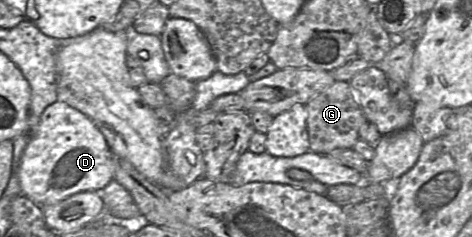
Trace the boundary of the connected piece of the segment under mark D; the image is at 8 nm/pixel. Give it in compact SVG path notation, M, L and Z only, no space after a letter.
M56 101L42 113L37 129L23 152L18 177L22 194L43 207L60 202L79 192L100 192L114 179L114 172L115 155L103 133L85 114L64 102Z

